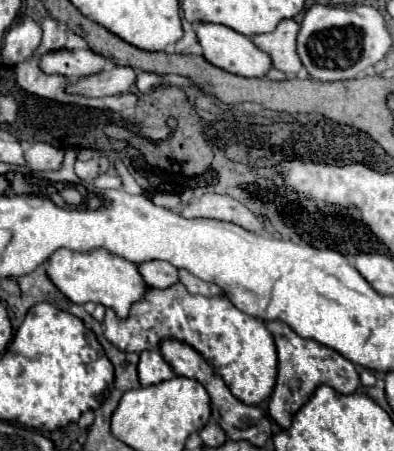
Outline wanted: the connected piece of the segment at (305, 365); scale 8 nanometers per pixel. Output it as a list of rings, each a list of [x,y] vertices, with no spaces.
[[[278,320],[266,322],[266,328],[272,334],[276,342],[276,350],[278,350],[278,376],[276,376],[276,386],[268,404],[268,412],[278,426],[288,428],[292,424],[294,414],[304,406],[304,402],[312,396],[312,392],[320,384],[328,384],[342,394],[352,394],[360,386],[356,366],[348,358],[344,358],[340,352],[312,338],[300,338],[294,330],[290,330],[284,322],[278,322]]]

